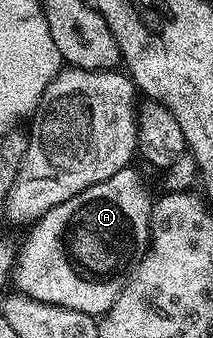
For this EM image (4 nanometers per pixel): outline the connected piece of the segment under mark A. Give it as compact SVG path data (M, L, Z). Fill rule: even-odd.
M127 168L116 172L107 182L96 184L64 204L56 204L37 222L29 227L30 236L22 244L16 263L16 286L21 293L41 302L72 308L95 316L105 315L116 304L120 292L129 284L136 267L150 249L150 207L152 197L146 182Z

